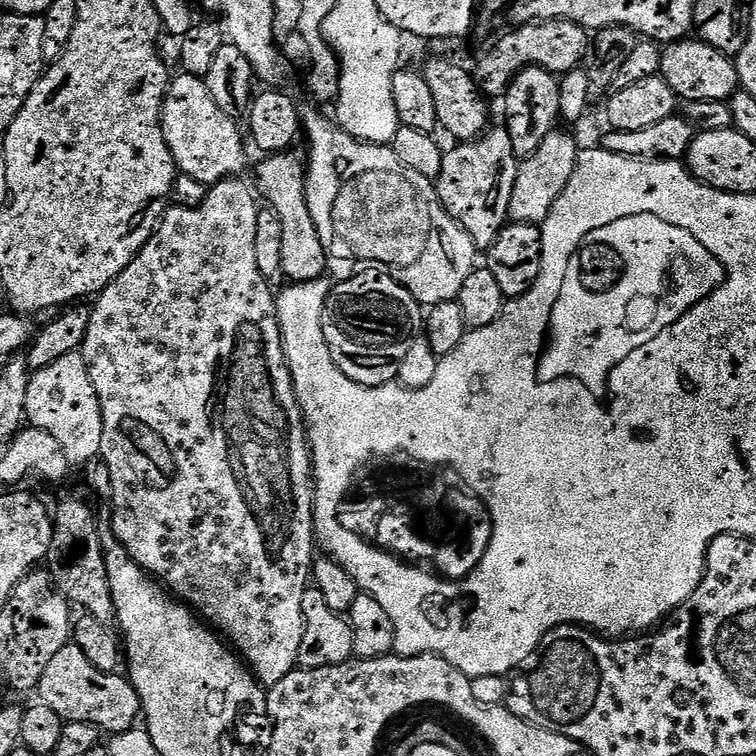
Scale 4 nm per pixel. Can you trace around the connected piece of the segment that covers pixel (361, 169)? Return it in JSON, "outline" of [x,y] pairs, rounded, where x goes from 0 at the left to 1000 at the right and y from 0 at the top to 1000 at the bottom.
{"outline":[[[403,147],[399,153],[399,169],[405,176],[407,173],[407,204],[405,202],[405,235],[403,235],[403,259],[409,270],[410,284],[421,304],[421,313],[425,315],[426,325],[433,333],[433,343],[456,344],[458,348],[466,349],[472,344],[476,352],[501,352],[507,358],[513,360],[522,368],[537,384],[542,384],[546,394],[557,405],[570,405],[583,402],[591,397],[603,397],[607,385],[611,384],[611,376],[620,368],[626,356],[631,353],[630,337],[632,329],[630,321],[611,304],[607,296],[595,288],[593,279],[582,271],[582,259],[577,254],[577,246],[573,239],[565,238],[558,230],[538,222],[526,209],[526,204],[520,196],[511,190],[487,190],[483,185],[468,183],[450,171],[443,157],[427,153],[423,148]]]}

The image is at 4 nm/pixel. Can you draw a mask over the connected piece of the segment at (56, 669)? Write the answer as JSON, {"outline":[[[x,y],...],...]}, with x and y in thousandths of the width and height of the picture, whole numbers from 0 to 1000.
{"outline":[[[98,849],[82,854],[66,881],[61,881],[50,919],[52,930],[66,934],[81,952],[119,955],[143,971],[169,967],[188,947],[185,925],[168,893],[130,886]]]}

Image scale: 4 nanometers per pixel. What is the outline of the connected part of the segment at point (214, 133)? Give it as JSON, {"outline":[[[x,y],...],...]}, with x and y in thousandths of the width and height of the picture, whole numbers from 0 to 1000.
{"outline":[[[237,99],[226,102],[212,140],[212,176],[234,224],[274,246],[316,234],[317,226],[328,217],[328,206],[323,202],[325,185],[323,180],[317,181],[317,169],[312,165],[316,163],[283,135],[266,102]]]}

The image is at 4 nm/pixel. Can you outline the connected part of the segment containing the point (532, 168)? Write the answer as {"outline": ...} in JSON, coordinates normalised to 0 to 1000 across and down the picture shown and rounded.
{"outline":[[[731,169],[728,177],[722,177],[722,183],[717,183],[717,193],[712,193],[706,204],[687,213],[672,274],[676,295],[718,298],[720,290],[730,280],[733,267],[738,267],[743,251],[749,251],[762,224],[765,194],[762,196],[761,183],[754,176],[745,175],[743,169]]]}

